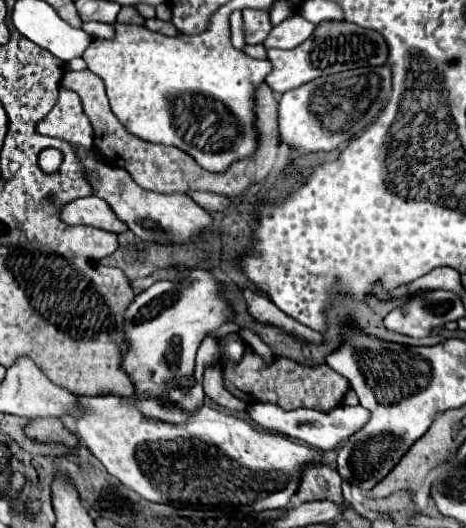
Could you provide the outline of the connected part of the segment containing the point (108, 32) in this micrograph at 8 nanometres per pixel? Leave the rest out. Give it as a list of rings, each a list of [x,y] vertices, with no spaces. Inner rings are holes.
[[[84,23],[82,29],[92,37],[92,39],[114,39],[116,35],[116,29],[114,25],[108,25],[108,23]]]

